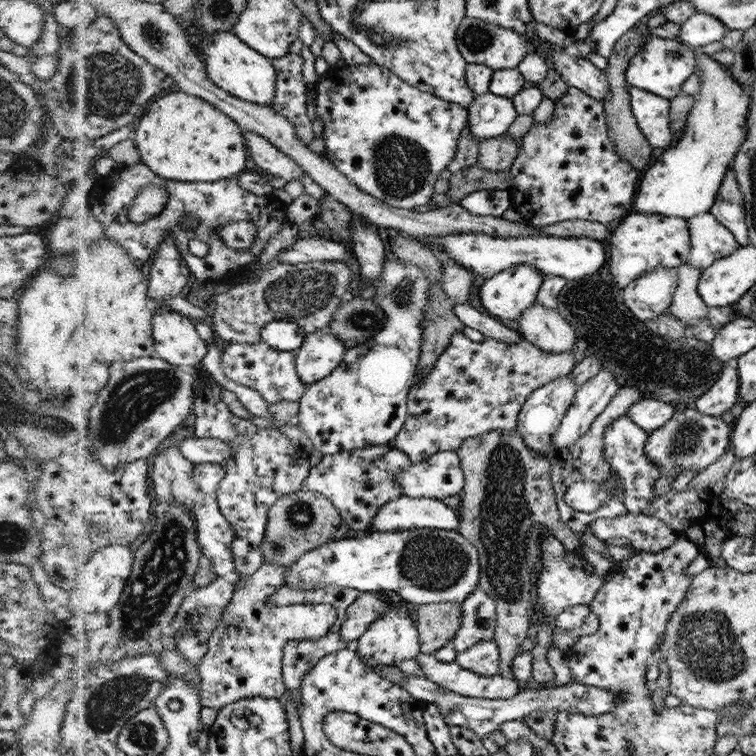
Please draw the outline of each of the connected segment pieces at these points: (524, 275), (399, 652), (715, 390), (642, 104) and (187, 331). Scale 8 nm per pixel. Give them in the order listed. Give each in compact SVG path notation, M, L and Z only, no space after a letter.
M516 265L485 279L477 300L483 312L500 319L516 320L537 302L545 274L532 265Z
M392 603L384 617L372 622L371 628L363 634L353 645L358 648L360 658L368 667L378 671L384 665L396 666L395 662L400 662L405 658L416 658L422 652L421 643L419 642L419 629L414 623L412 617L402 604Z
M724 368L719 380L698 398L694 408L708 416L724 417L724 412L729 412L738 400L738 376L738 369Z
M628 86L632 114L655 152L671 148L677 140L671 128L671 99L652 91Z
M178 311L156 312L155 316L155 339L158 356L175 366L190 366L192 368L200 365L202 360L208 356L208 344L198 334L196 319Z

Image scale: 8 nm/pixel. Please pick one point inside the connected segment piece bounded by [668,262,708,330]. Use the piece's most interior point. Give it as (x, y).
(687, 305)

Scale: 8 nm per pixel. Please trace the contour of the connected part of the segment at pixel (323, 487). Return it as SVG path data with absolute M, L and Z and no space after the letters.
M392 445L354 449L324 455L318 464L314 464L307 484L310 491L321 492L333 503L343 520L343 533L363 535L367 534L372 518L384 504L404 496L398 486L396 473L410 465L410 457Z

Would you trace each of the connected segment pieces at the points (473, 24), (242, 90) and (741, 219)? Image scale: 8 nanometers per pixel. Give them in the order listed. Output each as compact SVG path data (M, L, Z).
M471 17L462 20L456 32L456 46L467 63L486 64L492 70L516 69L518 63L531 52L524 35Z
M219 32L205 36L199 53L206 54L207 71L210 78L224 90L244 100L260 105L274 106L279 74L275 62L268 55L262 54L255 47L239 37L235 32Z
M733 169L728 170L727 176L723 178L718 200L709 212L735 235L741 246L748 244L750 230L747 226L746 203Z

